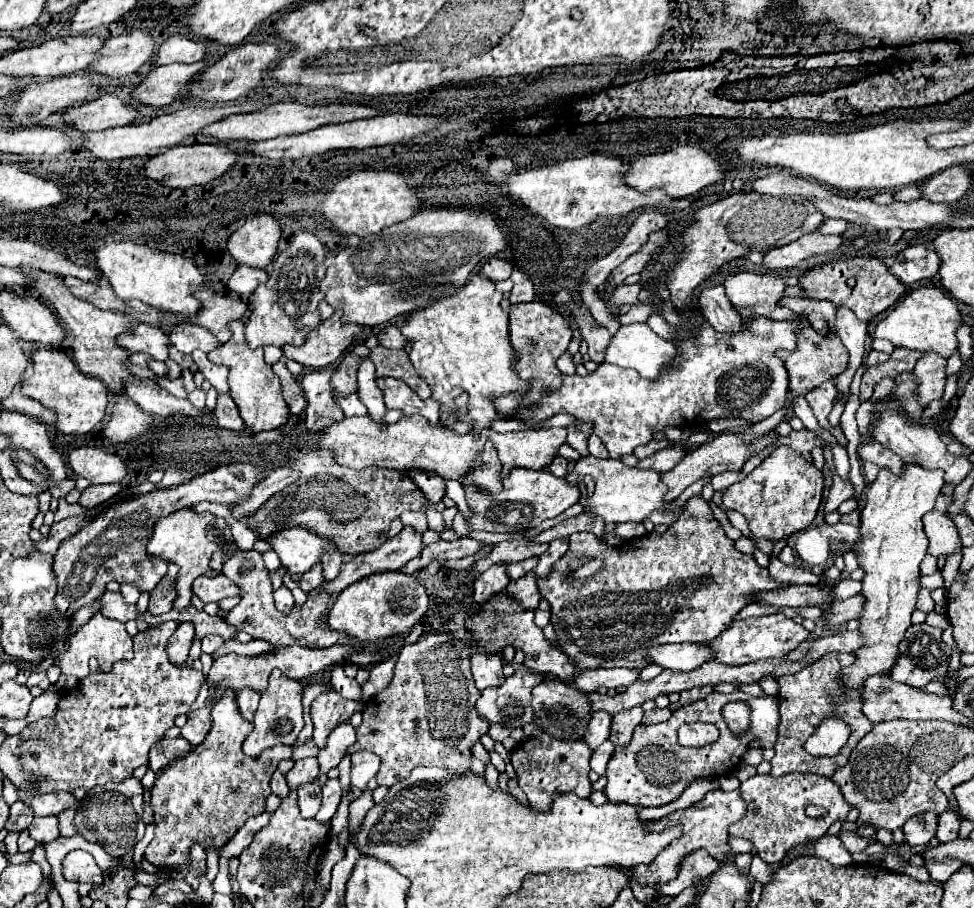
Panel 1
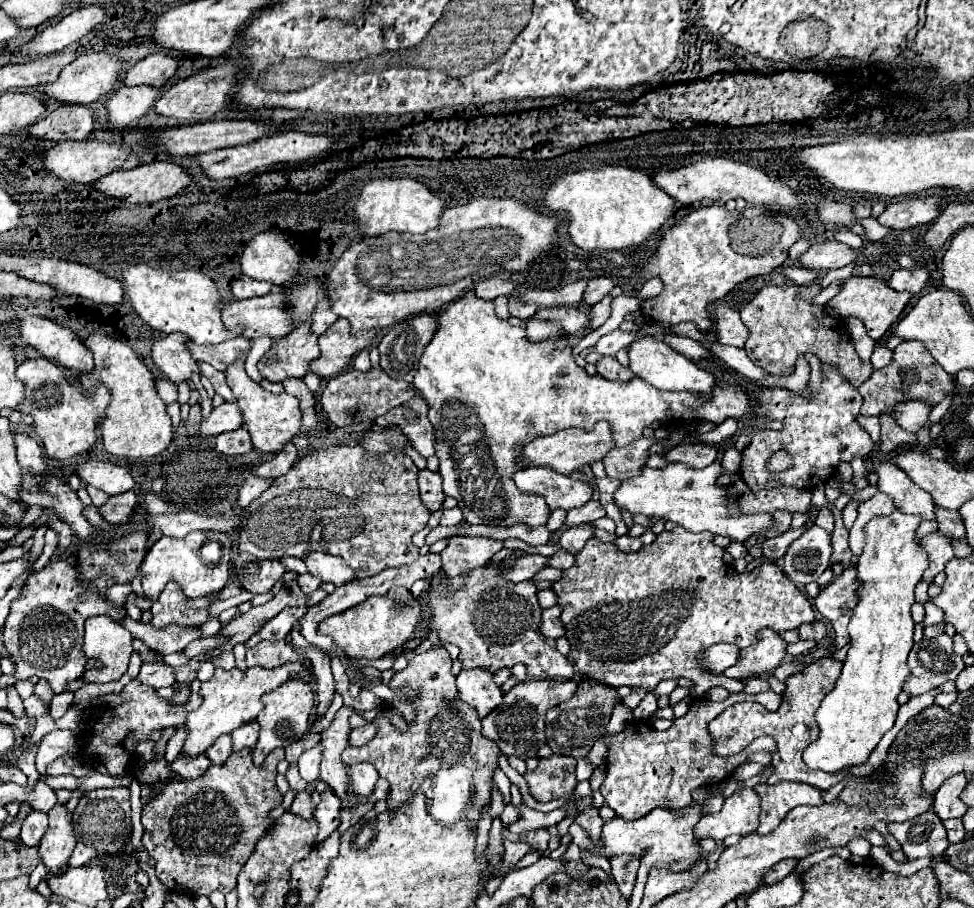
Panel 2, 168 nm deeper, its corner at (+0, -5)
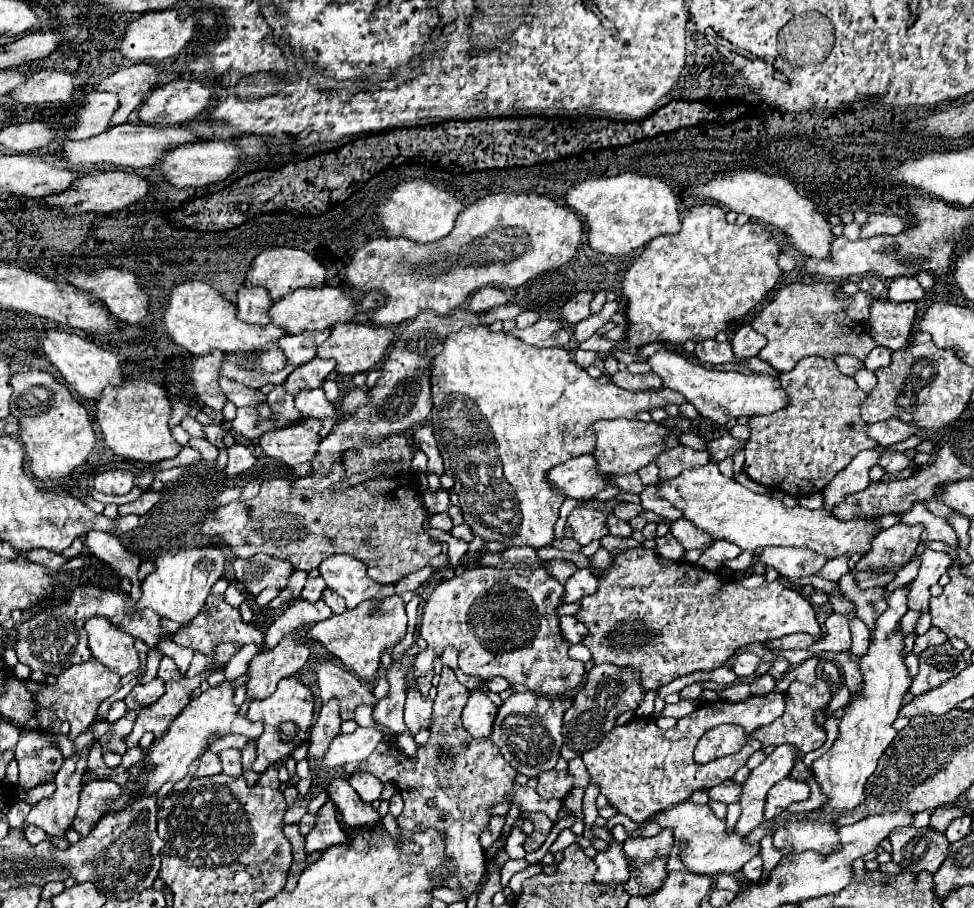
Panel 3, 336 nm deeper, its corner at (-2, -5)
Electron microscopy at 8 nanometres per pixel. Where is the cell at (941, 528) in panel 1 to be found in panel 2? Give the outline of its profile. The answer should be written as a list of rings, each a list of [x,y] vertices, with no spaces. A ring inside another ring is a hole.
[[[933,532],[921,540],[921,548],[927,552],[929,558],[929,568],[923,574],[923,582],[933,582],[933,578],[943,572],[945,564],[955,556],[951,542],[941,532]]]

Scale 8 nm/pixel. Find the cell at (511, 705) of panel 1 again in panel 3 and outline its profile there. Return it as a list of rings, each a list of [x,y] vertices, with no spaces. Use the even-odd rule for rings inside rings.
[[[533,692],[513,694],[499,708],[489,738],[517,772],[529,778],[537,776],[539,772],[555,768],[555,762],[559,758],[559,748],[563,744],[561,716],[569,706],[571,700],[565,696],[537,696]]]

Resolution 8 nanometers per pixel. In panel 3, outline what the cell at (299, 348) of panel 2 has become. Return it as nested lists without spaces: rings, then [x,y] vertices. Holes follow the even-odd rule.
[[[315,356],[303,366],[297,366],[285,380],[283,388],[293,396],[303,388],[319,388],[323,380],[335,370],[335,360],[325,360]]]

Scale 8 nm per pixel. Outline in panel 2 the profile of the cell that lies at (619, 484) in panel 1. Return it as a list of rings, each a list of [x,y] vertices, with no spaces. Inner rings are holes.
[[[713,462],[701,470],[689,468],[687,464],[669,464],[663,470],[645,466],[641,476],[623,480],[615,492],[615,502],[627,508],[631,514],[645,514],[655,518],[669,518],[671,522],[691,532],[711,532],[731,538],[731,542],[747,542],[751,536],[771,530],[775,520],[771,514],[745,514],[739,508],[739,498],[731,498],[725,486],[717,482],[721,476],[721,464]]]

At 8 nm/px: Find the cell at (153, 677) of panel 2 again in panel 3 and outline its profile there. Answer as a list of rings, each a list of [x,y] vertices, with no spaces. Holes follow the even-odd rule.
[[[161,678],[151,680],[151,684],[137,684],[131,694],[127,694],[125,704],[127,710],[141,710],[149,704],[153,704],[157,698],[161,698],[165,692],[165,682]]]

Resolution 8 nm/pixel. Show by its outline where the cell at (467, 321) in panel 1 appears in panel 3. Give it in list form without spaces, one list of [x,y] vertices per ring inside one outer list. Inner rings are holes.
[[[481,324],[479,328],[461,328],[457,334],[447,336],[447,340],[443,344],[443,352],[439,352],[439,356],[435,356],[433,366],[431,366],[431,396],[433,396],[433,412],[431,412],[429,420],[431,420],[433,432],[435,432],[435,440],[439,444],[439,452],[441,452],[443,462],[445,462],[445,472],[455,482],[453,492],[459,496],[459,508],[463,512],[465,524],[475,534],[479,534],[485,540],[499,540],[499,542],[517,544],[517,546],[525,546],[527,544],[527,546],[533,546],[533,548],[541,548],[541,546],[549,546],[551,544],[553,526],[555,526],[555,522],[559,518],[559,506],[565,500],[565,496],[555,494],[549,488],[549,484],[545,482],[545,474],[547,474],[549,468],[557,466],[557,464],[563,464],[569,458],[575,458],[575,456],[581,456],[581,454],[589,454],[593,451],[595,437],[591,424],[595,420],[601,420],[601,418],[635,418],[639,412],[651,412],[653,408],[665,408],[669,404],[681,406],[683,402],[687,402],[679,392],[671,392],[667,388],[661,388],[659,392],[631,392],[631,390],[623,390],[623,388],[615,386],[611,382],[611,378],[607,378],[607,376],[591,378],[585,368],[581,368],[581,366],[577,366],[573,362],[573,358],[569,356],[569,352],[565,348],[557,348],[557,346],[555,348],[535,348],[535,346],[523,344],[523,340],[519,340],[519,338],[507,334],[507,332],[493,332],[485,324]],[[495,456],[501,460],[501,472],[503,472],[503,480],[505,482],[501,482],[499,476],[495,478],[495,472],[499,472],[499,470],[495,470],[497,468],[495,466]]]

